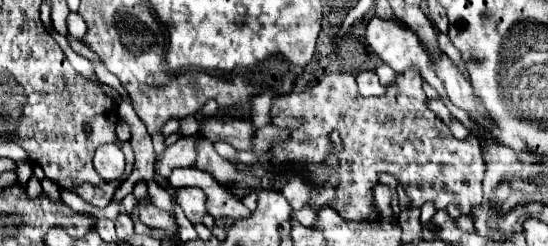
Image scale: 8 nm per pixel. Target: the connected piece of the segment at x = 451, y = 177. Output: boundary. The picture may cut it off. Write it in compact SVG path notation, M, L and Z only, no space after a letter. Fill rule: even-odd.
M404 70L398 74L396 82L386 86L386 94L380 98L364 98L358 94L356 82L352 74L330 74L316 88L302 94L276 94L270 108L270 120L278 128L288 128L290 138L284 144L272 148L275 162L282 165L304 164L306 170L301 171L301 179L310 186L312 196L306 202L314 210L322 206L332 206L342 214L342 218L350 218L352 222L374 222L378 218L378 210L374 210L374 186L378 184L380 174L392 174L402 190L408 196L408 204L412 208L420 208L424 202L434 202L438 210L446 210L452 218L460 218L462 214L470 214L474 206L482 202L482 152L476 136L468 136L466 140L456 140L448 134L446 126L434 112L427 107L427 97L422 88L424 78L420 70ZM338 130L342 138L342 152L336 154L338 170L332 176L318 178L314 170L326 162L332 154L330 132Z

